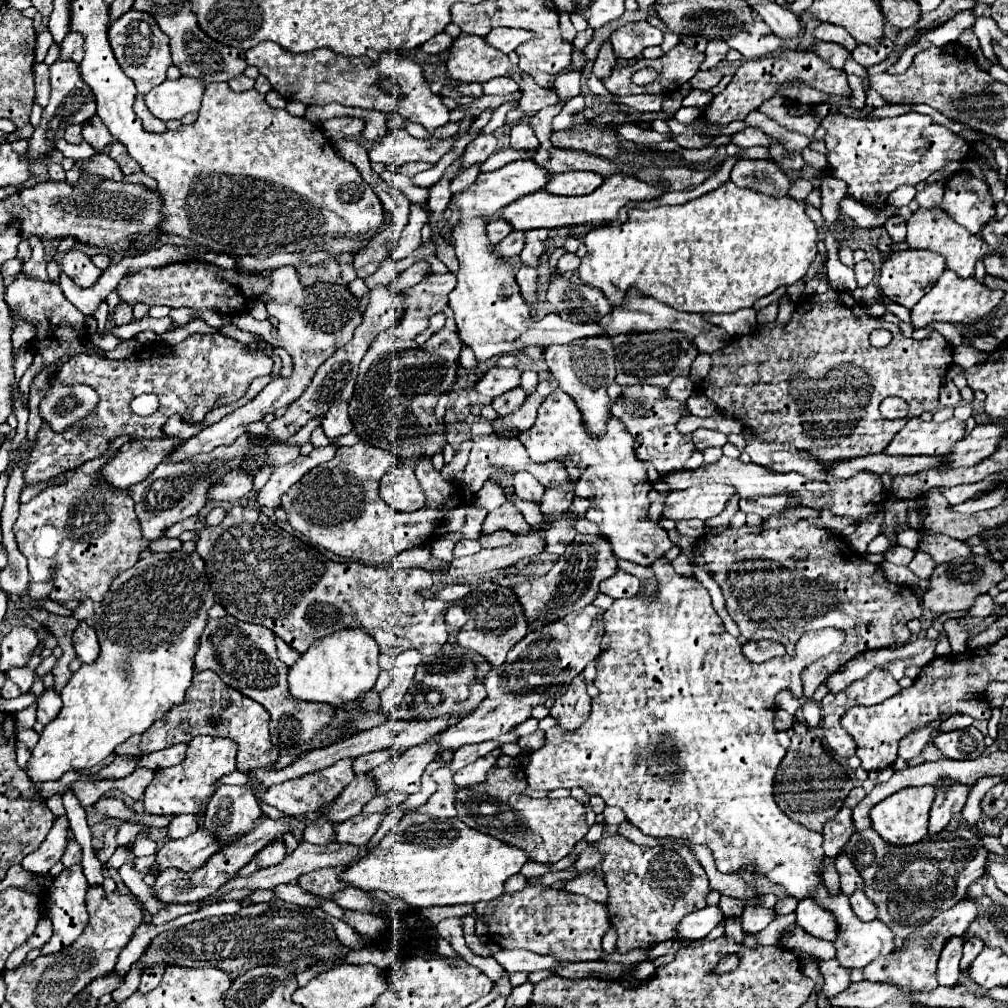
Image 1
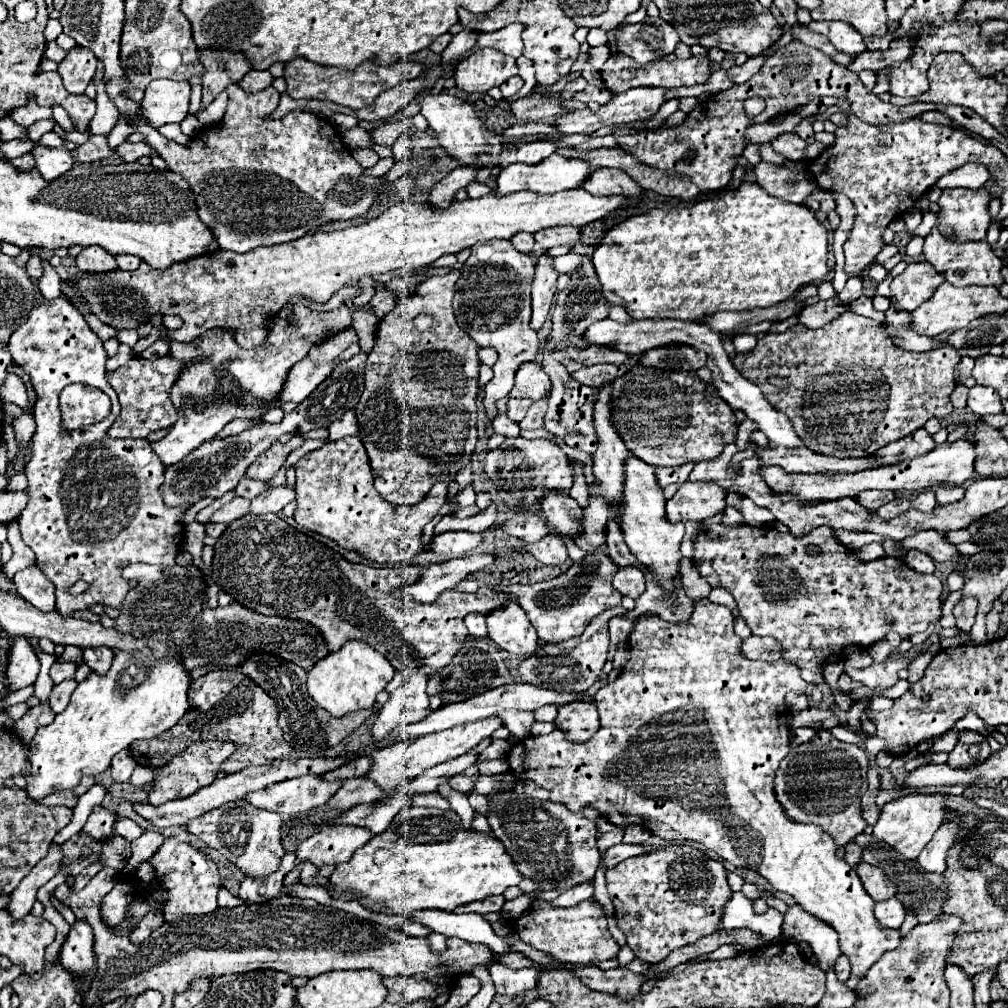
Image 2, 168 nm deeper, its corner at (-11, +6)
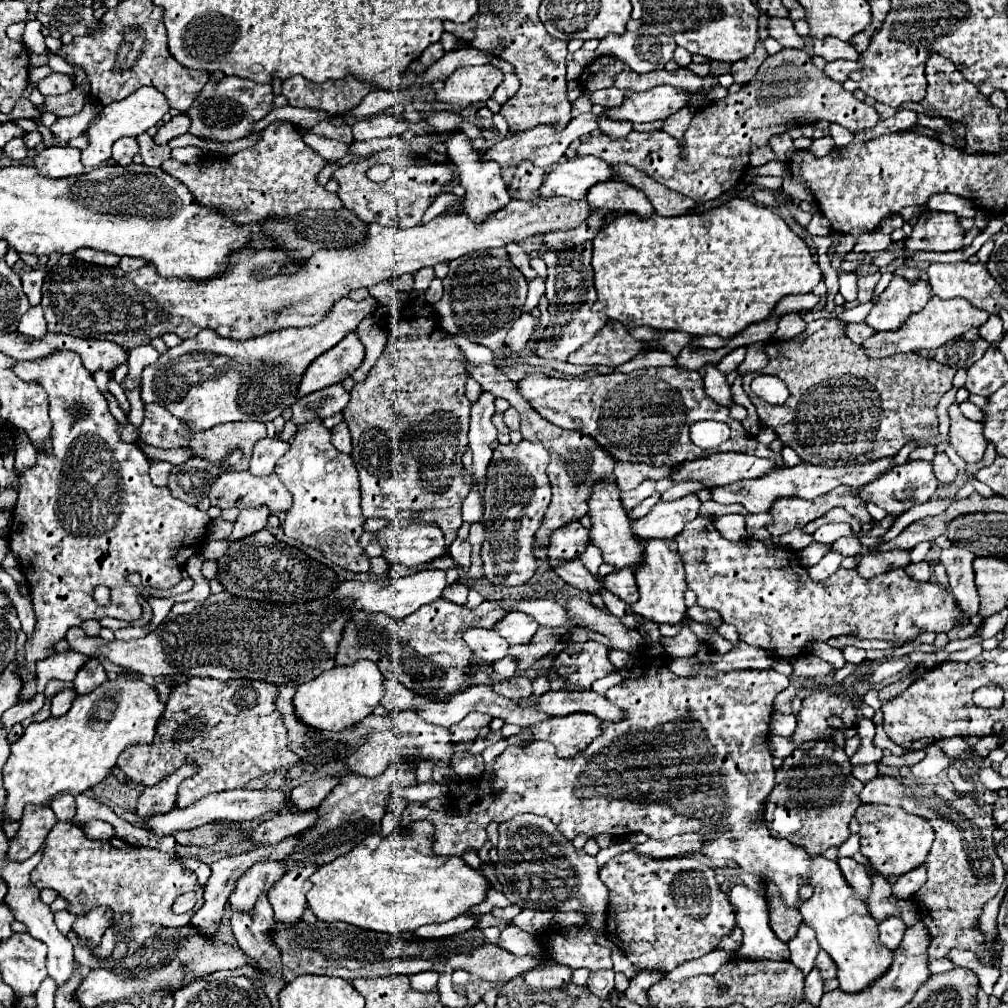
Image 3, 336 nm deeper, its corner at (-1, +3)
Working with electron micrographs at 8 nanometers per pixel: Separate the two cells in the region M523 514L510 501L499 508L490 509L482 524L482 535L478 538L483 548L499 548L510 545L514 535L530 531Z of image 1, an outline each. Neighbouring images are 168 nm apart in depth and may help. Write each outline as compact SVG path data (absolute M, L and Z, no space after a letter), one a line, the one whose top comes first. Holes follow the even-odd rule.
M505 501L499 508L490 509L482 524L482 534L492 534L500 530L516 534L525 534L530 531L523 514L510 501Z
M500 530L492 534L482 534L478 541L483 548L499 548L510 545L514 541L514 534Z

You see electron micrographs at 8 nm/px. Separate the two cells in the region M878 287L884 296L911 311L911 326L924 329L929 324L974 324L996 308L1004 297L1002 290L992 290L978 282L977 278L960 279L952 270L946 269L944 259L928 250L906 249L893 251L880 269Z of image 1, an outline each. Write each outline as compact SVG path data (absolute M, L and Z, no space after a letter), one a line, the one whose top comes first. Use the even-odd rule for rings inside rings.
M912 249L893 251L892 256L881 266L878 287L889 300L910 309L931 290L945 270L944 259L937 253Z
M946 269L931 290L921 298L919 303L910 308L911 326L915 330L924 329L929 324L950 322L950 324L974 324L983 316L996 308L1004 297L1002 290L992 290L987 285L978 282L977 278L960 279L952 270Z

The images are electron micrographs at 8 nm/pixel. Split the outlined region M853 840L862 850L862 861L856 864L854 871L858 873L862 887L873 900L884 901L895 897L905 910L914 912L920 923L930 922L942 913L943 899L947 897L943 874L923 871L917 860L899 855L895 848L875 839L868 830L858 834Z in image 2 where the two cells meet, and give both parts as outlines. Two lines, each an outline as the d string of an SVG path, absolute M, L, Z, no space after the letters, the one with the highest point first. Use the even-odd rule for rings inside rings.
M868 830L858 834L853 840L862 850L862 861L884 870L886 878L889 878L897 888L895 898L902 903L905 910L912 910L920 923L930 922L942 913L943 899L947 897L944 891L943 874L923 871L917 860L910 860L899 855L895 848L875 839L875 836Z
M859 861L854 867L854 871L858 873L862 887L866 889L868 895L875 901L884 901L895 897L897 888L886 878L884 870L873 866L866 861Z

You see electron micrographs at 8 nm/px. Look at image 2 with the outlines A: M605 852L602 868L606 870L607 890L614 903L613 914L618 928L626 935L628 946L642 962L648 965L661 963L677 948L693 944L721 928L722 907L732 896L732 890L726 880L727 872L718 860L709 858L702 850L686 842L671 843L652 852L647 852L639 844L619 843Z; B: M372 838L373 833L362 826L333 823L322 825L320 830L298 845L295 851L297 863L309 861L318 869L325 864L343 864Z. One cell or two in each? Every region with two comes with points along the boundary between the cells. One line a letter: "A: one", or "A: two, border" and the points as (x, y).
A: two, border (646, 852), (627, 857), (606, 871)
B: one

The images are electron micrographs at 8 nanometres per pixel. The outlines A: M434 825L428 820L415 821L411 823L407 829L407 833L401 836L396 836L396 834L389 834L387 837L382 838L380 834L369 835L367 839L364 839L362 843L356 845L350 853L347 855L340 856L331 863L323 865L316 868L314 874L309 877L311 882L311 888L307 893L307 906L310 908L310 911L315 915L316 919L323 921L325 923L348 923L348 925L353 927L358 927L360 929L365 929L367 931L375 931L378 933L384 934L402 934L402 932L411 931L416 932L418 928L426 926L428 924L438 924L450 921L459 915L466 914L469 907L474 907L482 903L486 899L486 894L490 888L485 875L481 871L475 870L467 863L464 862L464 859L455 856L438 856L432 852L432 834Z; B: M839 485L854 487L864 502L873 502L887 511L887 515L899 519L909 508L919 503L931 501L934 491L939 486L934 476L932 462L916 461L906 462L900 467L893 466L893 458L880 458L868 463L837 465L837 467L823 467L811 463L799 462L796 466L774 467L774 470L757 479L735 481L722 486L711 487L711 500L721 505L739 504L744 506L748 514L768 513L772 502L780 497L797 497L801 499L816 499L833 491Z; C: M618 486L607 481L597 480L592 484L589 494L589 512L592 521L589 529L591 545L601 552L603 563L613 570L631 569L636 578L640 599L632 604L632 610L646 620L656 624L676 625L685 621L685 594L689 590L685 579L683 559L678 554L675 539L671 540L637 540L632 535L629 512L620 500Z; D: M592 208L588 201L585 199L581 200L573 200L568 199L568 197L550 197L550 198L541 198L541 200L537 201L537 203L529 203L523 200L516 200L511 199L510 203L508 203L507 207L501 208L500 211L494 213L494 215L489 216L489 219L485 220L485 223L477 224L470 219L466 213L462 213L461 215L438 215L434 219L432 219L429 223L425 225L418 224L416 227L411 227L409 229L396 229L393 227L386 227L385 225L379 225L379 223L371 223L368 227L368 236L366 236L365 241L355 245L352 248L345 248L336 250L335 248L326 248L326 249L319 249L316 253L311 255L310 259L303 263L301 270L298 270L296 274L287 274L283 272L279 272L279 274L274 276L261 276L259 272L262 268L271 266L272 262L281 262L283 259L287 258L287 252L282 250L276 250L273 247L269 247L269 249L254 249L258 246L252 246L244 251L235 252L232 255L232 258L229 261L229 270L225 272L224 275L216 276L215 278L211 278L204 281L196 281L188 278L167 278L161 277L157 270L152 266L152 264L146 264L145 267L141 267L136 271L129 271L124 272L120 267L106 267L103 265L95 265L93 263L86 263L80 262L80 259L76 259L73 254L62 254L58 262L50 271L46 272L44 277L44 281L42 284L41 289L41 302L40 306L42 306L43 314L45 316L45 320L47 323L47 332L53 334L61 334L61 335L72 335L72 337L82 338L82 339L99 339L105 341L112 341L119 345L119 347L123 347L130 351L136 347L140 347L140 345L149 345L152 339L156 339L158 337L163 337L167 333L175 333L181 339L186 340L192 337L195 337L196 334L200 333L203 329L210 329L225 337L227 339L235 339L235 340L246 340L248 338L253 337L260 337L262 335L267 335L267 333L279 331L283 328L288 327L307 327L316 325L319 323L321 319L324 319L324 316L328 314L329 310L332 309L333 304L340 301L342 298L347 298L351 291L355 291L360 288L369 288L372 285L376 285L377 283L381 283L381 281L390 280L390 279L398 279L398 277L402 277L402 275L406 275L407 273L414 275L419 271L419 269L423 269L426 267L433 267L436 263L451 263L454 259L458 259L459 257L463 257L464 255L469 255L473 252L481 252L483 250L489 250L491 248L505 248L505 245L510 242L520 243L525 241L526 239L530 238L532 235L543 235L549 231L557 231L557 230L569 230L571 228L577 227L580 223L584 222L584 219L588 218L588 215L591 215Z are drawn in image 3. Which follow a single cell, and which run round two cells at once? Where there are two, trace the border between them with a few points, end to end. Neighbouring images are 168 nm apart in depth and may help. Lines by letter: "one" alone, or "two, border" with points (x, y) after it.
A: one
B: two, border (893, 467), (890, 467), (870, 482), (862, 484), (856, 489)
C: two, border (638, 540), (637, 542), (641, 548), (641, 561), (632, 569)
D: one

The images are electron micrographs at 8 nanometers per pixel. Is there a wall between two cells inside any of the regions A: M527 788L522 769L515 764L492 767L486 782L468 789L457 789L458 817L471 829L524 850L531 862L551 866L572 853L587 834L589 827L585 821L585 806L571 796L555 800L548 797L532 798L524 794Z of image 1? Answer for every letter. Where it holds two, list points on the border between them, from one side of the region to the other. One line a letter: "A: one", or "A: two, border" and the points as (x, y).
A: one

